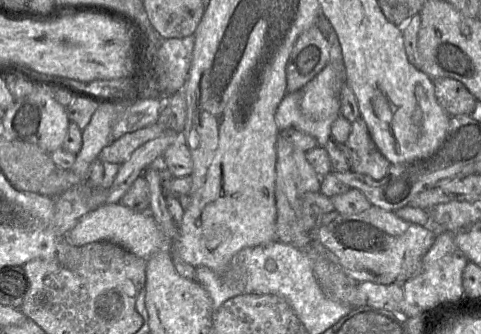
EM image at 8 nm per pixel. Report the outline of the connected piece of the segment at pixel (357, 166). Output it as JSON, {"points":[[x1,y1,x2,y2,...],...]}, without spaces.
{"points":[[361,116,351,123,345,147,351,158,352,171,375,180,386,175,391,164,377,149]]}

